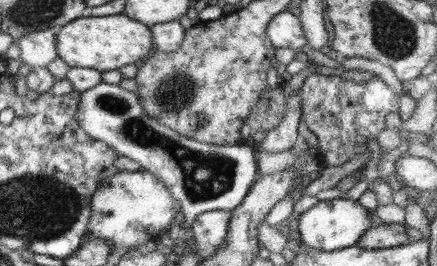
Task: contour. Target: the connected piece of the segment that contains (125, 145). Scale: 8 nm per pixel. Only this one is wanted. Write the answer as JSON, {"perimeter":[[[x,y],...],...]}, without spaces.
{"perimeter":[[[101,81],[98,85],[80,94],[80,110],[78,114],[79,125],[95,139],[108,143],[114,147],[117,154],[127,156],[141,168],[157,175],[164,183],[168,183],[168,189],[172,191],[180,202],[185,222],[181,224],[183,229],[191,230],[193,221],[203,212],[214,210],[229,211],[237,208],[247,196],[253,186],[258,166],[255,160],[255,148],[250,143],[240,143],[233,146],[203,143],[200,140],[187,138],[174,131],[172,127],[165,126],[157,119],[145,114],[141,107],[139,94],[125,90],[121,85],[111,85]]]}

